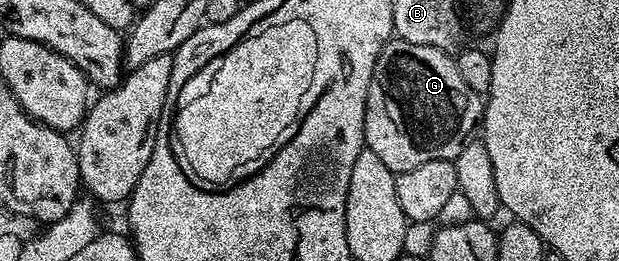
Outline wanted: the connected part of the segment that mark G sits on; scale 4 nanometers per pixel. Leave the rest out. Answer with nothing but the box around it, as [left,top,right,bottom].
[364,38,484,173]

